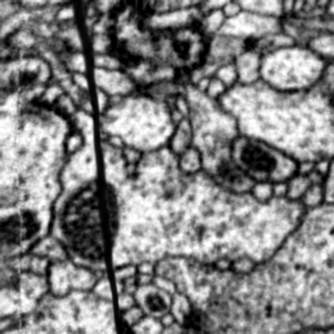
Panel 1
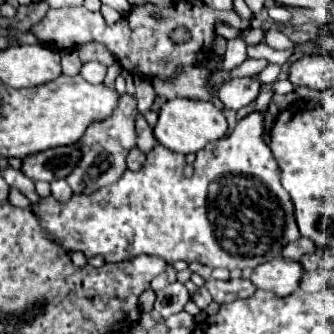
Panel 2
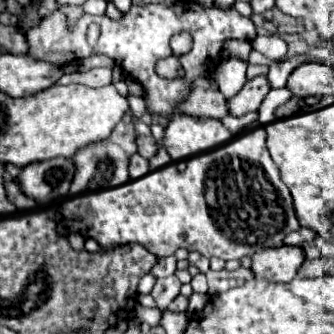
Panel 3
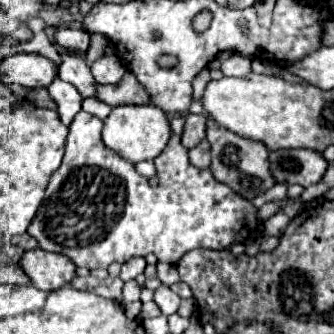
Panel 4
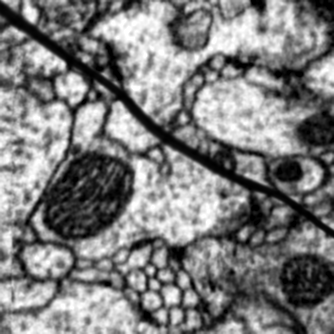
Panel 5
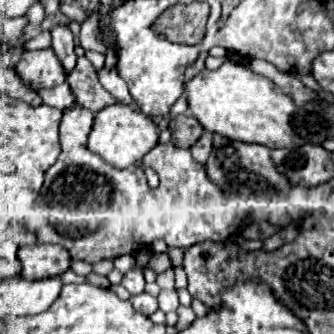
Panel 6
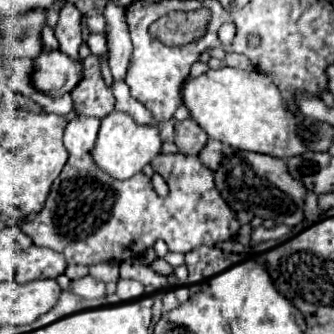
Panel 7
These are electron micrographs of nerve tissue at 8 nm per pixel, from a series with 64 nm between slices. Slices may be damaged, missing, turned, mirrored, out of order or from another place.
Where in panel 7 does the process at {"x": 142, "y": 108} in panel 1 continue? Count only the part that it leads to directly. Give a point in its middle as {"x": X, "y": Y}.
{"x": 123, "y": 148}

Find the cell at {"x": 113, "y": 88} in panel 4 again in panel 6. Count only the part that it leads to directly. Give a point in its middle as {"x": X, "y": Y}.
{"x": 84, "y": 83}

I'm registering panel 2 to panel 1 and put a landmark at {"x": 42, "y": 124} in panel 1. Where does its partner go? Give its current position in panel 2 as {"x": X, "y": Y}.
{"x": 299, "y": 125}

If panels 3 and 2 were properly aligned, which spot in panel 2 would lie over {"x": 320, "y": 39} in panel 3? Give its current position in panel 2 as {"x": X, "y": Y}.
{"x": 317, "y": 29}

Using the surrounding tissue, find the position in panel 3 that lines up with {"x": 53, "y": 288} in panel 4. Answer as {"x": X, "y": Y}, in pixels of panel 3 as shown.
{"x": 277, "y": 278}

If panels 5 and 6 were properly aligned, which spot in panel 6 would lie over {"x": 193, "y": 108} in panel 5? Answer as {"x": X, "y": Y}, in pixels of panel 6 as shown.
{"x": 195, "y": 98}

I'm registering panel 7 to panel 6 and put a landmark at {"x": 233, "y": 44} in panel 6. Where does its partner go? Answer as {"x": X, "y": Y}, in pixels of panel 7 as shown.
{"x": 241, "y": 51}

